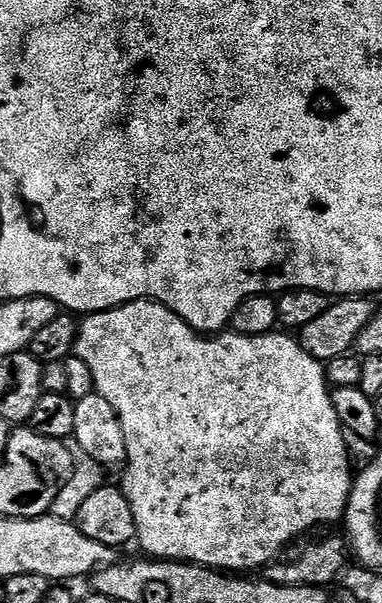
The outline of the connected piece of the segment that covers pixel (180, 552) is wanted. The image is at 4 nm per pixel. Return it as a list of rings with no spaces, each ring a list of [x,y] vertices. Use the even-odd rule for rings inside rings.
[[[139,299],[133,303],[127,303],[121,307],[115,307],[109,311],[94,311],[87,316],[88,320],[80,323],[80,338],[76,342],[75,354],[82,361],[86,361],[86,365],[90,365],[90,371],[95,377],[95,390],[102,397],[106,397],[106,401],[110,401],[110,405],[114,405],[114,409],[119,413],[122,421],[122,429],[126,433],[126,449],[128,450],[128,458],[126,460],[126,468],[128,472],[124,475],[124,483],[122,482],[122,490],[124,495],[130,501],[135,511],[136,529],[138,532],[138,544],[145,556],[155,557],[158,559],[171,559],[181,563],[196,563],[199,567],[211,567],[219,569],[225,573],[252,573],[257,569],[263,569],[277,558],[276,555],[283,549],[287,543],[295,541],[299,535],[307,533],[311,527],[320,527],[323,523],[339,524],[344,517],[344,511],[348,508],[350,501],[350,493],[352,492],[352,481],[354,478],[354,470],[352,471],[352,459],[348,456],[348,443],[344,426],[340,423],[338,413],[334,409],[334,401],[332,400],[333,388],[328,381],[328,373],[325,364],[303,347],[295,338],[292,339],[288,335],[280,335],[281,333],[273,333],[271,335],[238,335],[235,333],[224,333],[219,337],[209,337],[207,334],[193,330],[193,328],[178,313],[174,313],[164,303],[158,303],[154,299]]]

